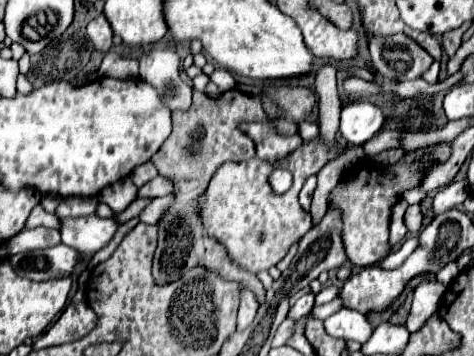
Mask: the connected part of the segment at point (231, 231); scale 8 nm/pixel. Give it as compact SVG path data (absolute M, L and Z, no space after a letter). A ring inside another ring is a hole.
M317 137L311 143L303 143L297 151L285 157L283 163L267 163L257 157L239 163L223 163L213 175L205 193L197 199L203 229L227 249L233 263L237 263L241 269L253 275L259 271L269 271L269 267L277 265L287 255L289 247L313 227L311 213L299 205L297 195L305 179L319 173L319 169L331 157L333 153L323 145L321 137ZM277 167L293 173L293 187L283 195L277 195L269 185L269 175Z

